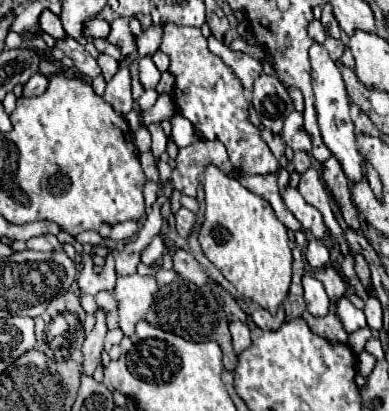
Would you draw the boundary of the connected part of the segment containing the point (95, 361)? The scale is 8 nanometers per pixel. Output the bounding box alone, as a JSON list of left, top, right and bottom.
[82,308,106,374]

